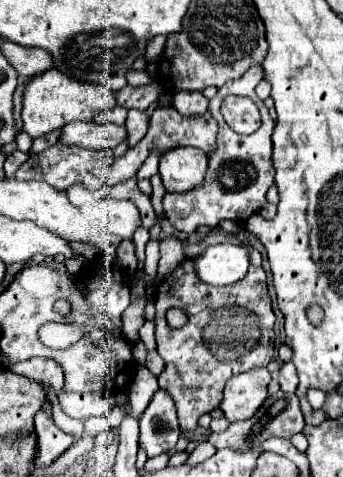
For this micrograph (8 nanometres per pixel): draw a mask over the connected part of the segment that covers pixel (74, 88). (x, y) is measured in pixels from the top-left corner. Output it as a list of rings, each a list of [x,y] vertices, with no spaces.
[[[48,69],[40,75],[34,75],[26,81],[24,93],[22,93],[22,121],[24,131],[36,139],[42,137],[54,129],[62,129],[66,123],[72,121],[92,121],[98,113],[108,111],[116,105],[116,95],[110,91],[110,87],[100,83],[82,83],[76,79],[70,79],[68,75]]]

